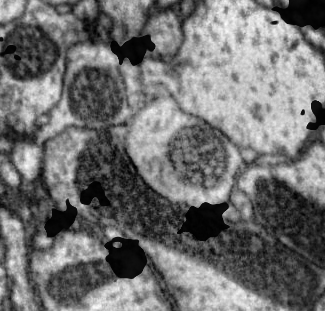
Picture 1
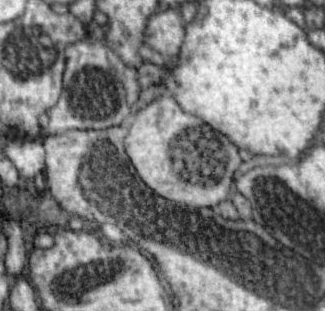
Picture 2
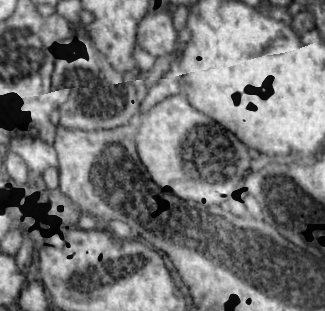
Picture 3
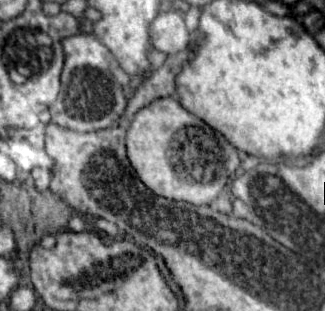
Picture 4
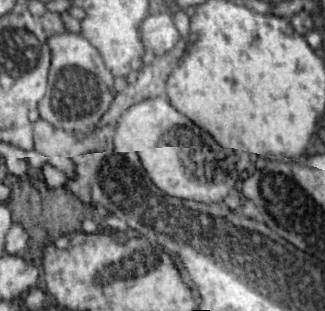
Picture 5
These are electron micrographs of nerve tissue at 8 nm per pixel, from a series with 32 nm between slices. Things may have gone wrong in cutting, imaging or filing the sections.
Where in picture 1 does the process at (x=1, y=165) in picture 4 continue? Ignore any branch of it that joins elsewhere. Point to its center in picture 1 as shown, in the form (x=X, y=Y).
(x=11, y=177)

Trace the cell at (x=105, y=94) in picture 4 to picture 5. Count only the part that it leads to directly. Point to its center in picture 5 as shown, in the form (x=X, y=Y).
(x=77, y=100)

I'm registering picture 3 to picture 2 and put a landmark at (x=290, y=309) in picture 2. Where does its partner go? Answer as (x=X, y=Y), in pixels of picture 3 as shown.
(x=300, y=308)

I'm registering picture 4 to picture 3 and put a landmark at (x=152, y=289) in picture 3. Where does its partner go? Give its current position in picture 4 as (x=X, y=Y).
(x=142, y=290)

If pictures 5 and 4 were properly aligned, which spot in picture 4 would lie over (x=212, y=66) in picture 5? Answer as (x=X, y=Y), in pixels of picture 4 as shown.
(x=224, y=66)

